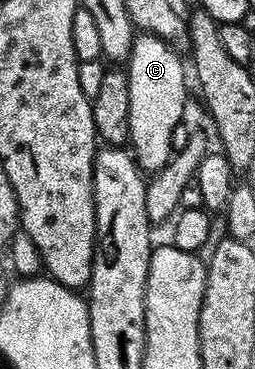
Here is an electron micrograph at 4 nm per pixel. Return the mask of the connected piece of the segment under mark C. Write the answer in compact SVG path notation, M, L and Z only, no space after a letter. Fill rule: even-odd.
M142 32L134 36L133 52L129 54L127 72L129 74L129 86L131 87L131 131L129 132L129 145L133 160L136 161L138 169L146 174L152 175L173 156L175 150L171 143L171 135L177 125L182 124L185 113L185 73L187 77L187 65L181 62L181 57L168 41L156 37L149 32Z

